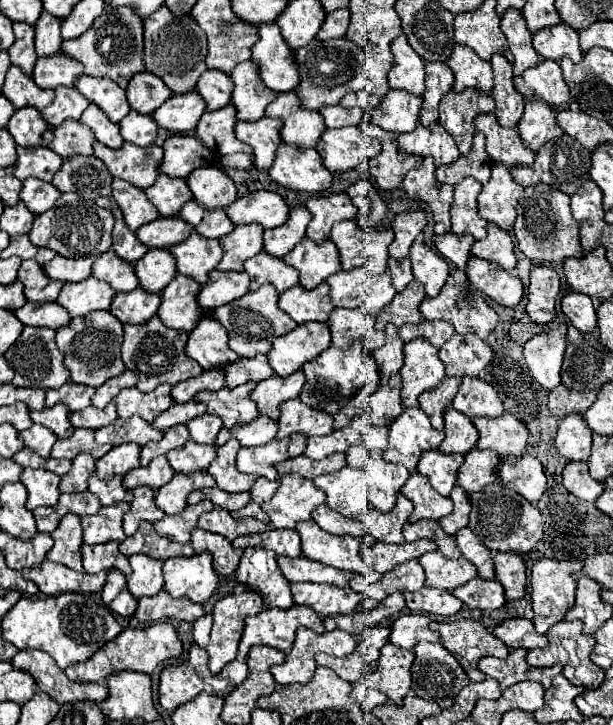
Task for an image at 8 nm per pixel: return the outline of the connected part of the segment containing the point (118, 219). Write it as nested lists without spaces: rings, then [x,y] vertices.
[[[97,198],[97,204],[101,208],[107,208],[113,212],[113,218],[115,218],[115,228],[113,228],[113,252],[127,260],[127,262],[137,262],[141,256],[147,254],[147,248],[145,244],[141,244],[135,236],[135,232],[131,232],[127,226],[125,226],[125,220],[123,220],[123,214],[117,206],[117,202],[113,202],[111,198]]]

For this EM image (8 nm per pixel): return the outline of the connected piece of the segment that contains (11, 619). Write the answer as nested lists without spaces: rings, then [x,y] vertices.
[[[69,592],[47,600],[21,598],[3,618],[3,638],[15,644],[19,650],[35,648],[47,652],[61,670],[69,664],[89,660],[107,642],[121,634],[123,626],[113,618],[113,612],[105,608],[99,596]]]

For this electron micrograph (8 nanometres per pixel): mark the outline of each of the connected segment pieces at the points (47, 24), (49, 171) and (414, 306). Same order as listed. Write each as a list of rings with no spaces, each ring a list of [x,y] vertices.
[[[43,12],[37,20],[35,28],[35,50],[39,58],[55,56],[61,52],[61,20],[51,16],[49,12]]]
[[[17,148],[17,156],[19,158],[13,172],[19,180],[33,176],[51,182],[63,164],[63,158],[57,156],[51,148]]]
[[[417,280],[409,282],[409,286],[391,300],[389,306],[381,310],[381,314],[375,318],[375,328],[383,330],[387,324],[395,324],[401,328],[403,324],[421,324],[423,316],[419,312],[421,302],[425,300],[425,290]]]

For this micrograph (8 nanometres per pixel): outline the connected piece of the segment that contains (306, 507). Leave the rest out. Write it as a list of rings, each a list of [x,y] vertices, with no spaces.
[[[291,474],[279,478],[279,490],[263,504],[273,528],[295,528],[297,522],[311,520],[311,512],[325,502],[325,492],[313,480]]]

